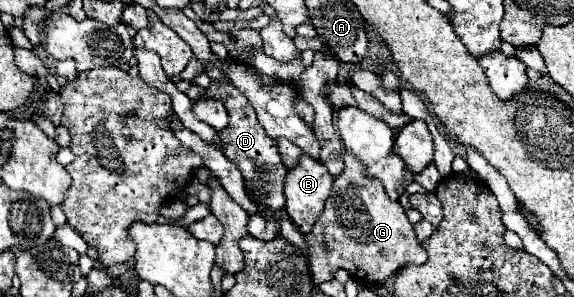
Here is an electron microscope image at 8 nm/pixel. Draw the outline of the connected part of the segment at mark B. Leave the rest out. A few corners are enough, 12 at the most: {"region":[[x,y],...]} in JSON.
{"region":[[302,154],[288,170],[288,216],[304,234],[324,210],[330,172]]}

